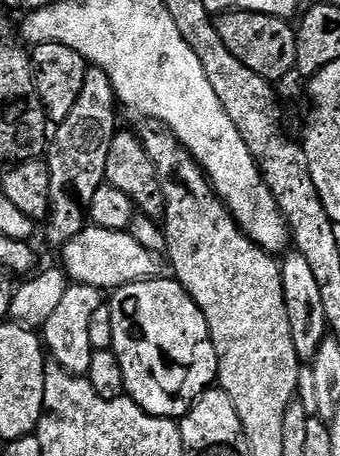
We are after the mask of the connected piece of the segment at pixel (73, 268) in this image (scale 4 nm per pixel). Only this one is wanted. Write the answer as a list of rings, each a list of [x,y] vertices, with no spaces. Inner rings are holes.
[[[87,225],[76,237],[60,248],[61,266],[74,283],[83,283],[103,289],[117,289],[141,279],[152,279],[159,274],[159,256],[153,255],[140,241],[130,235],[129,230],[113,231]]]

